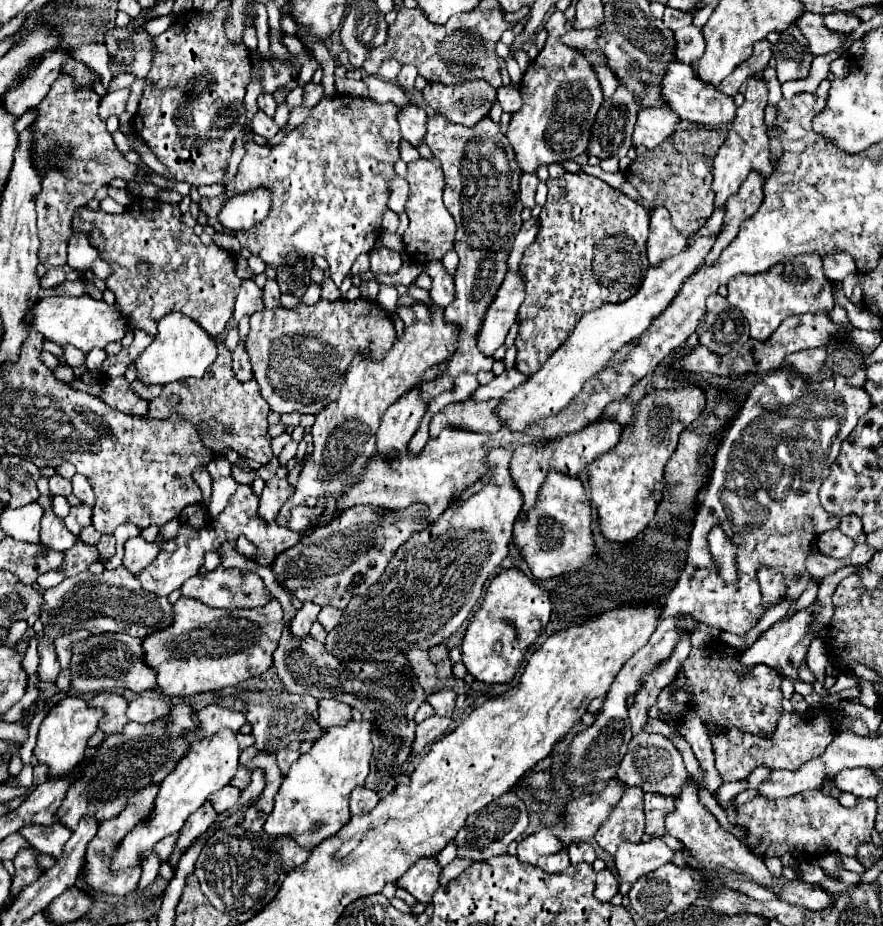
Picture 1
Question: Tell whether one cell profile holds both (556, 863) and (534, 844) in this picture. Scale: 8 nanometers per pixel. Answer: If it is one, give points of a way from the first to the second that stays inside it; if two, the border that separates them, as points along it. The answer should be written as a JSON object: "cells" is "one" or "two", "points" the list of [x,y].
{"cells":"two","points":[[537,865],[537,861],[539,861],[541,857],[560,853],[563,849],[565,849]]}

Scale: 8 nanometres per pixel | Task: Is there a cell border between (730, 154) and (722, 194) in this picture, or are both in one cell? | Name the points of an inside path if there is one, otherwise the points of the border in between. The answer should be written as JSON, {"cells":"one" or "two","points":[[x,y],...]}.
{"cells":"one","points":[[733,171],[724,187]]}

